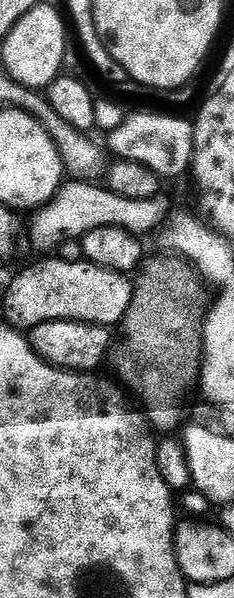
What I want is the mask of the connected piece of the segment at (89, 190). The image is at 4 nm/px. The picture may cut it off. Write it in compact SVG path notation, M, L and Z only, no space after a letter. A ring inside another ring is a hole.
M68 180L60 186L56 195L47 202L41 205L34 213L34 218L30 224L30 240L39 248L39 253L50 254L57 249L65 240L78 240L87 232L96 230L104 226L116 226L125 228L133 234L141 234L140 232L150 232L153 228L159 229L163 223L166 208L159 202L159 199L138 200L130 198L120 198L115 192L109 188L91 181Z

